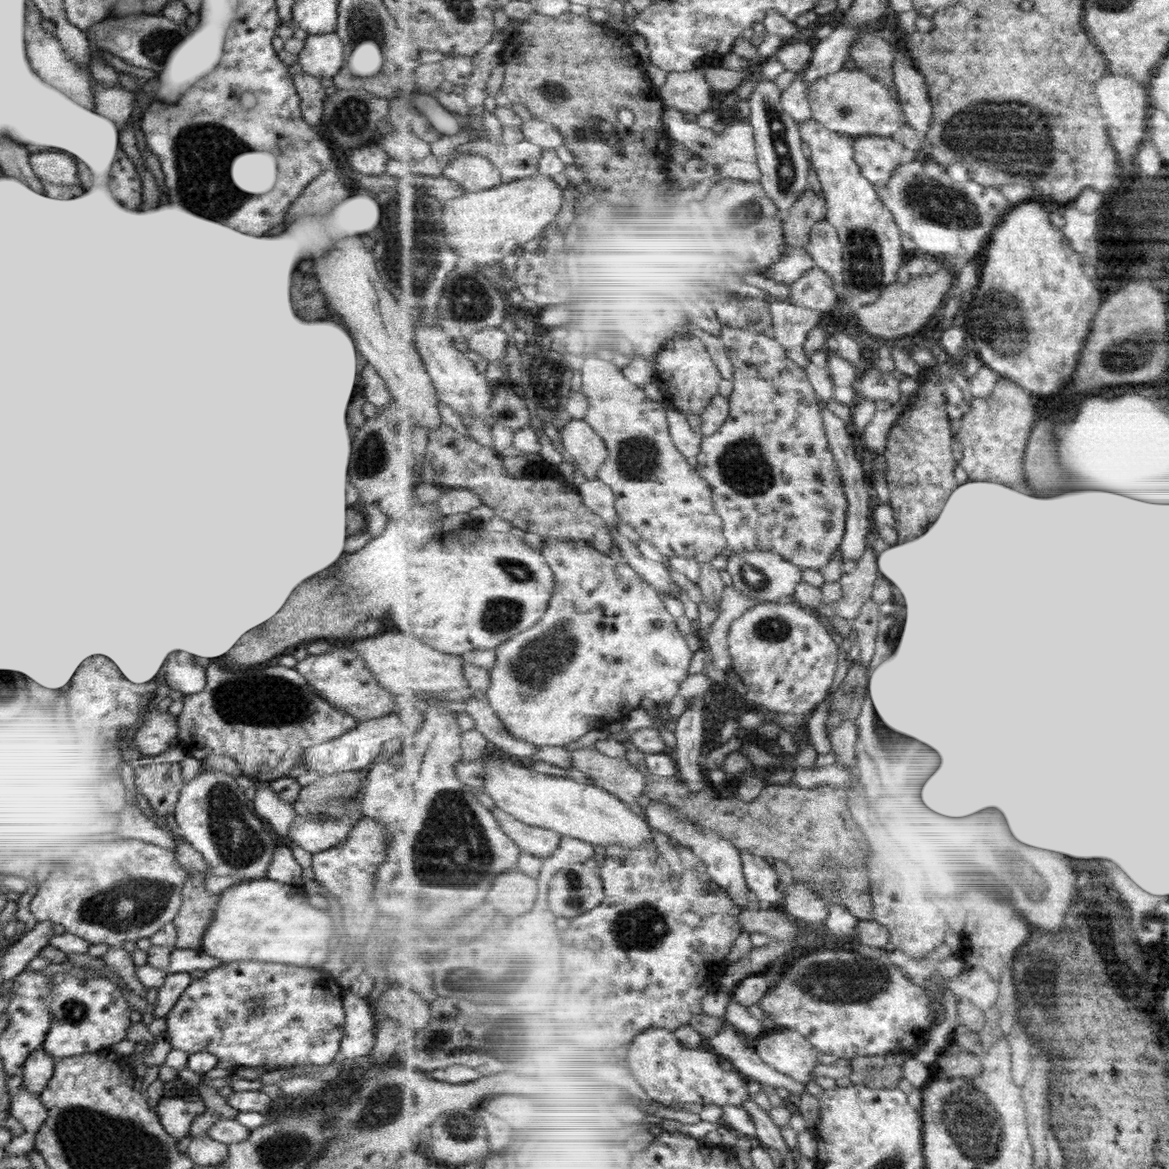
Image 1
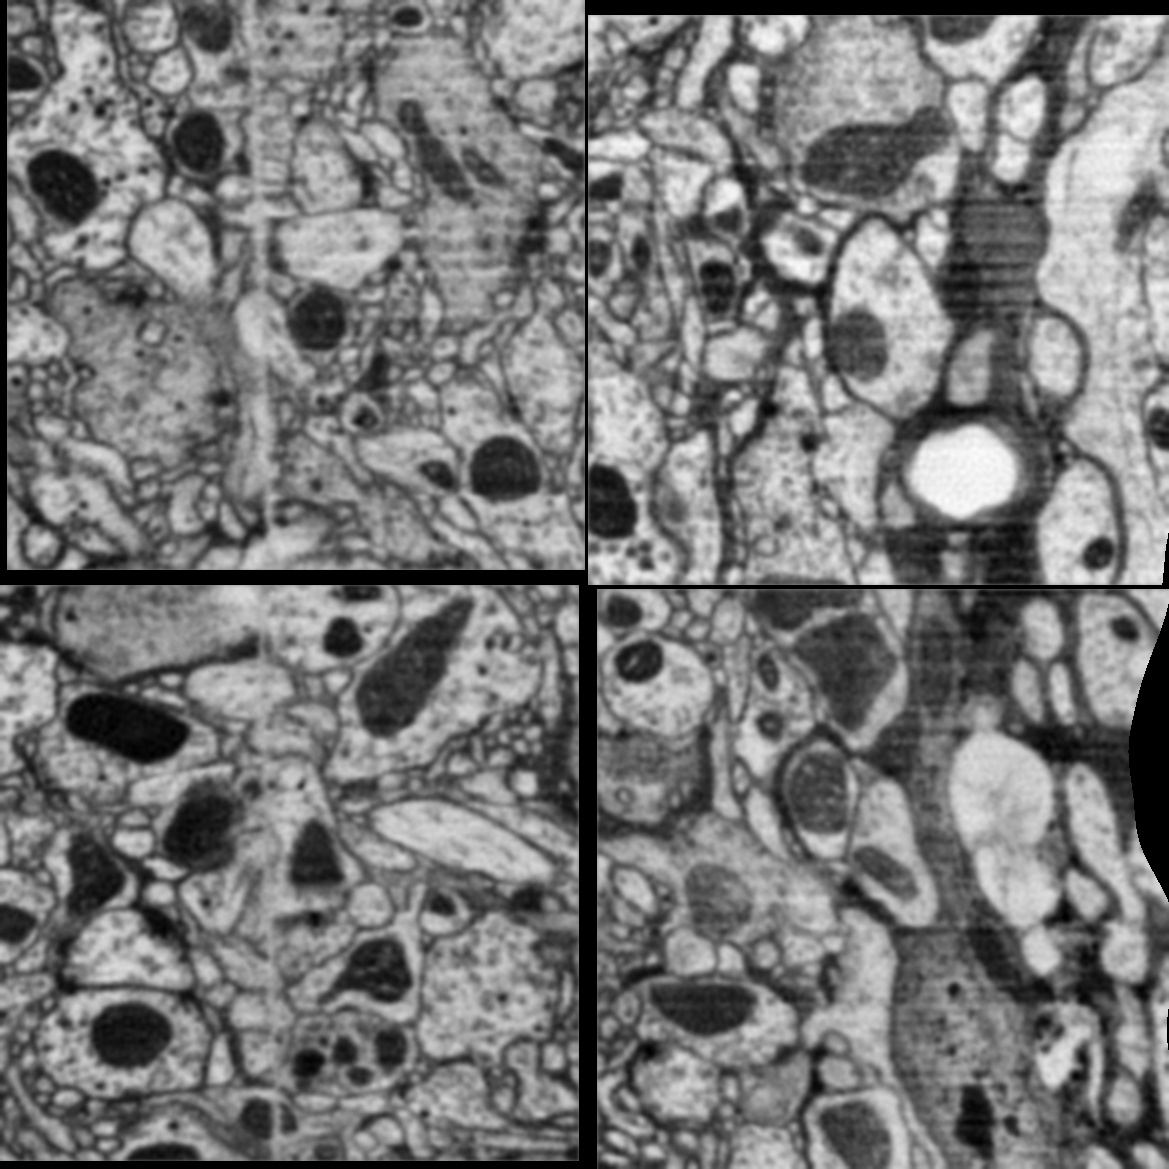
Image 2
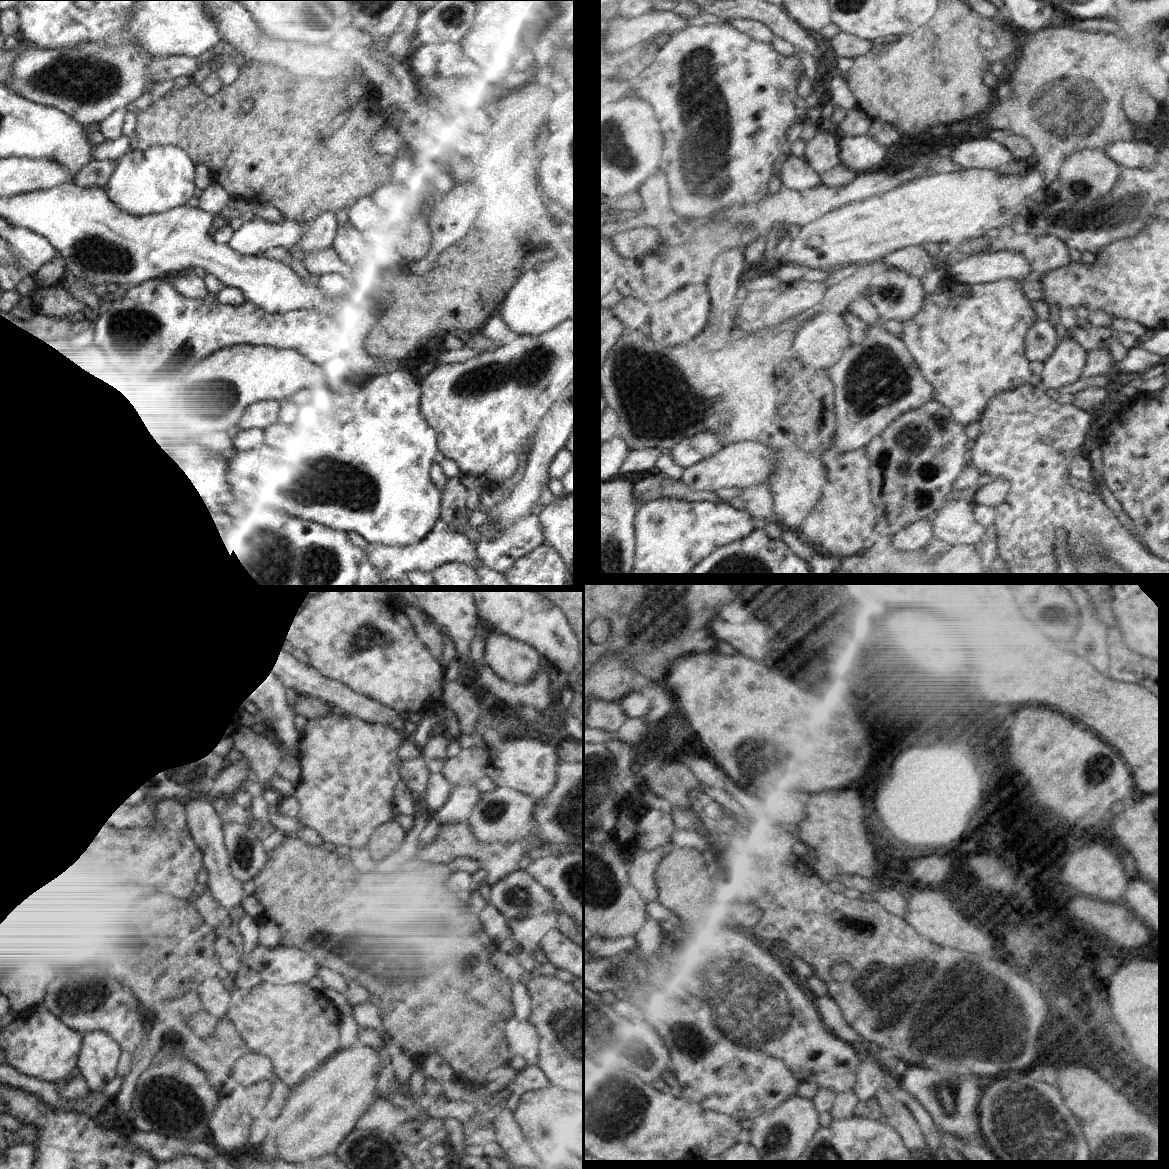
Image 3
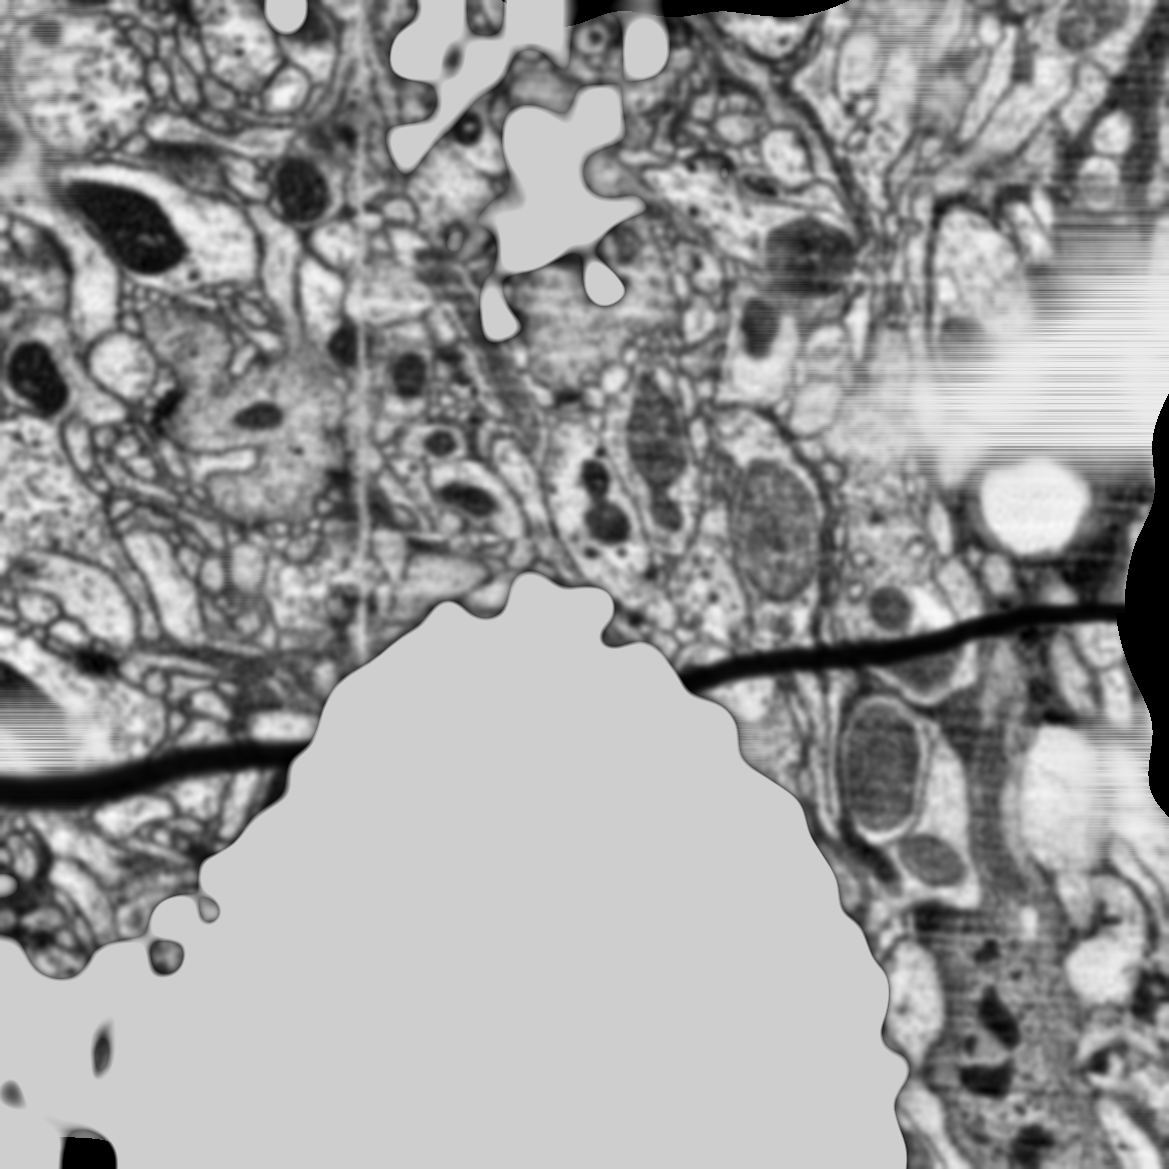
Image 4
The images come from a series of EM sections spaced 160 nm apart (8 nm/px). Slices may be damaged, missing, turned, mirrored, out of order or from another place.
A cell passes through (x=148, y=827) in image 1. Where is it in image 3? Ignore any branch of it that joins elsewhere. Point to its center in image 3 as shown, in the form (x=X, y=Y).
(x=439, y=548)

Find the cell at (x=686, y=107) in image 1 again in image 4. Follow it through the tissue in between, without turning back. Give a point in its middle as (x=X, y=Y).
(x=639, y=131)

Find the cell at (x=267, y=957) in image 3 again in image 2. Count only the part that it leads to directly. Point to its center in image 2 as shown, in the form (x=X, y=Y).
(x=389, y=142)

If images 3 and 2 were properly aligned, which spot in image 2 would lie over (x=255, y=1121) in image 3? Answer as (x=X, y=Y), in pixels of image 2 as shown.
(x=249, y=219)

